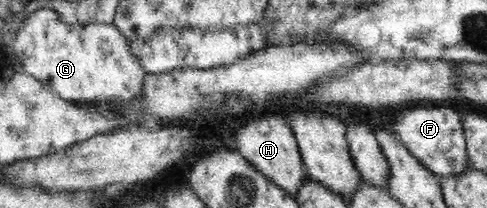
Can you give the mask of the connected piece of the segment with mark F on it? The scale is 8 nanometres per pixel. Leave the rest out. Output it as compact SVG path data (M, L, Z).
M444 106L404 108L404 110L394 112L392 120L394 120L393 130L398 131L401 142L427 170L439 178L448 180L450 176L460 176L460 172L464 172L470 165L462 119L460 114L454 112L452 108Z

